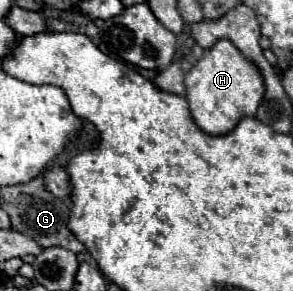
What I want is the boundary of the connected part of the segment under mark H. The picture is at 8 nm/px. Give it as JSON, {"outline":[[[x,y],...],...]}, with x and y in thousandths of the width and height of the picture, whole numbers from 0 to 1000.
{"outline":[[[744,137],[628,268],[635,344],[676,440],[717,467],[758,467],[805,440],[826,399],[867,399],[901,330],[887,241],[846,213],[785,137]]]}

